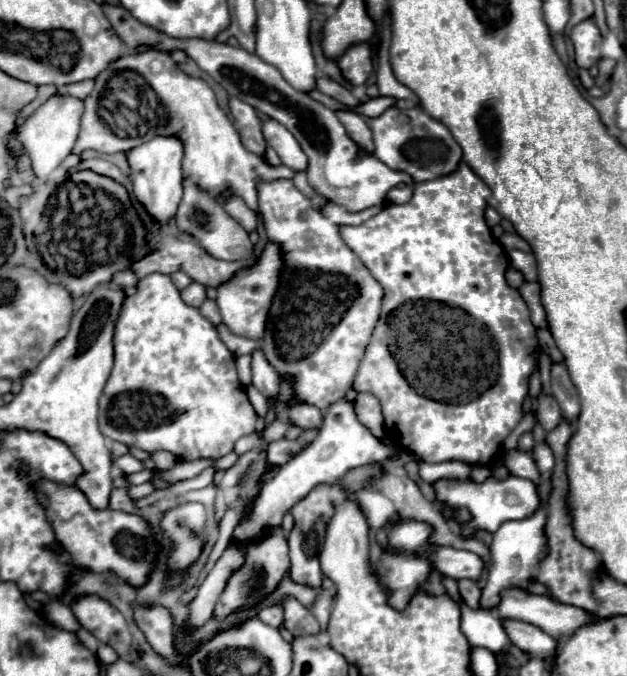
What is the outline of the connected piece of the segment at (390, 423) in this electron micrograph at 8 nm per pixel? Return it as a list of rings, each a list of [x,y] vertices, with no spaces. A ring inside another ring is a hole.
[[[460,162],[460,168],[456,168],[456,172],[450,172],[448,176],[440,176],[436,180],[426,180],[426,182],[414,184],[414,196],[410,202],[406,202],[406,204],[386,202],[384,208],[380,210],[380,214],[372,216],[370,220],[362,222],[360,226],[342,226],[342,230],[340,230],[348,248],[364,262],[364,266],[370,270],[370,274],[376,278],[376,282],[384,288],[382,316],[376,324],[372,342],[368,344],[366,354],[360,362],[358,372],[356,372],[354,390],[368,392],[380,400],[386,436],[392,438],[392,442],[396,442],[400,448],[422,456],[424,462],[462,460],[466,464],[476,464],[476,462],[490,464],[492,458],[500,452],[502,440],[522,420],[522,402],[528,394],[528,376],[536,368],[536,334],[534,334],[534,326],[530,322],[528,306],[522,300],[522,296],[518,294],[518,290],[512,290],[506,286],[504,272],[508,268],[508,256],[506,256],[504,248],[498,242],[494,242],[490,228],[486,226],[486,220],[484,220],[484,208],[486,208],[488,196],[490,196],[490,188],[468,168],[468,164]]]

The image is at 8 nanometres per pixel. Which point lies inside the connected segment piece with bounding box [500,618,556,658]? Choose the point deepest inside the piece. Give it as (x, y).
(527, 637)

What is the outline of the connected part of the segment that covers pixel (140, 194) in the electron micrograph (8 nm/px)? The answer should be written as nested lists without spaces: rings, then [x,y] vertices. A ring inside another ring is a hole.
[[[156,136],[126,154],[130,176],[134,184],[134,198],[144,206],[144,210],[162,226],[166,226],[174,216],[178,202],[182,198],[182,142],[178,138],[164,138]]]

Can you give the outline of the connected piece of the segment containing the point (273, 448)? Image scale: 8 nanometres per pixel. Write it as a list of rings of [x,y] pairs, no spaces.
[[[306,430],[298,440],[274,440],[266,446],[266,460],[268,464],[286,464],[290,458],[294,458],[300,450],[304,450],[308,444],[312,444],[312,440],[316,438],[316,430]]]

